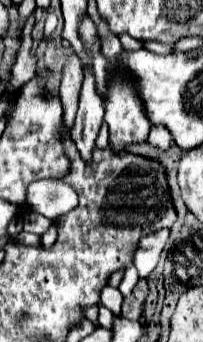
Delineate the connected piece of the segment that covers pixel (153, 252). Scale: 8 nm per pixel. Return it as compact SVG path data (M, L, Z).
M158 230L158 232L152 232L144 238L140 238L138 248L134 252L134 266L140 274L140 278L148 278L150 272L156 268L158 256L160 256L166 240L168 240L168 230Z

